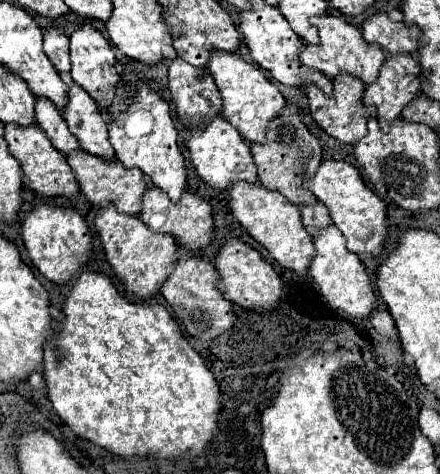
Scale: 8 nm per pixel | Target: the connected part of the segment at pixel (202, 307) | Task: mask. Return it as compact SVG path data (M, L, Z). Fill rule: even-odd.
M178 252L178 258L174 262L172 274L162 284L162 296L172 306L176 318L186 326L186 332L200 338L200 340L212 340L220 336L224 330L228 330L236 316L232 312L232 304L224 298L224 294L216 288L218 272L212 266L212 262L192 256L188 252Z

